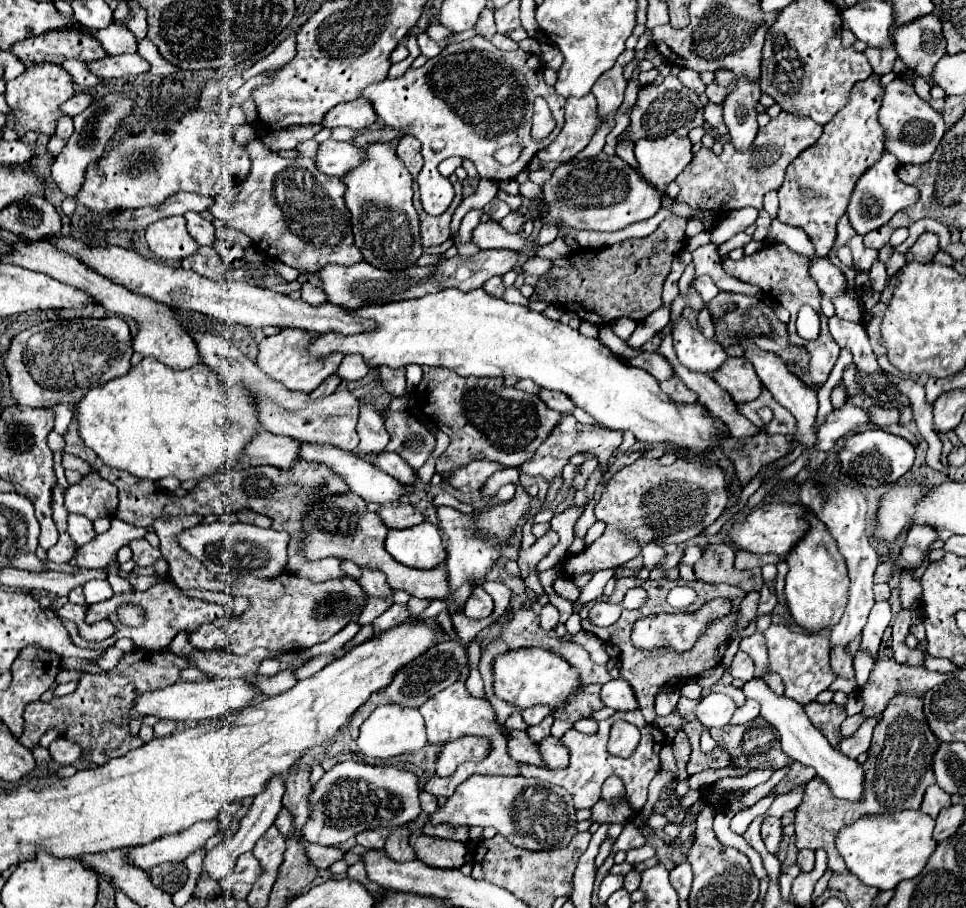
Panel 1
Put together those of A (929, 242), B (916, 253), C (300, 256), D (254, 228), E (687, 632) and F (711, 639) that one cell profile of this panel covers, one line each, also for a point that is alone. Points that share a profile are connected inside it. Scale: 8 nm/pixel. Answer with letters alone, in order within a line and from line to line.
A B
C D
E
F

